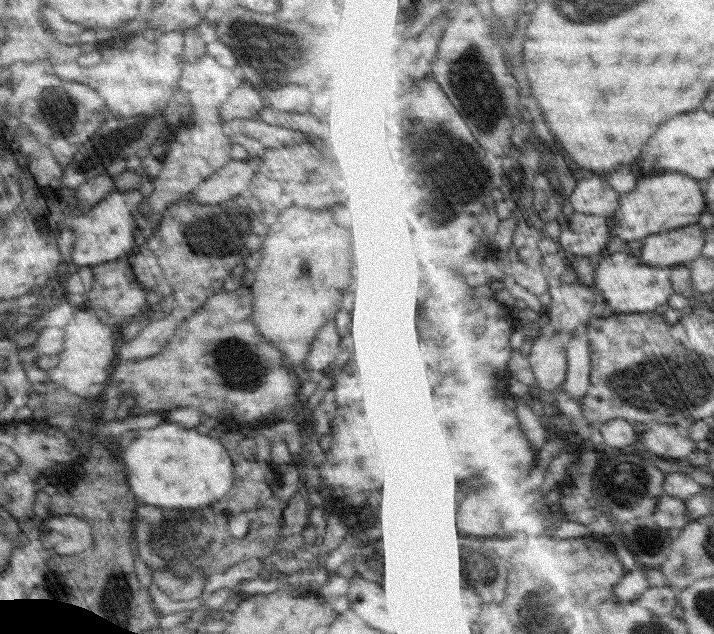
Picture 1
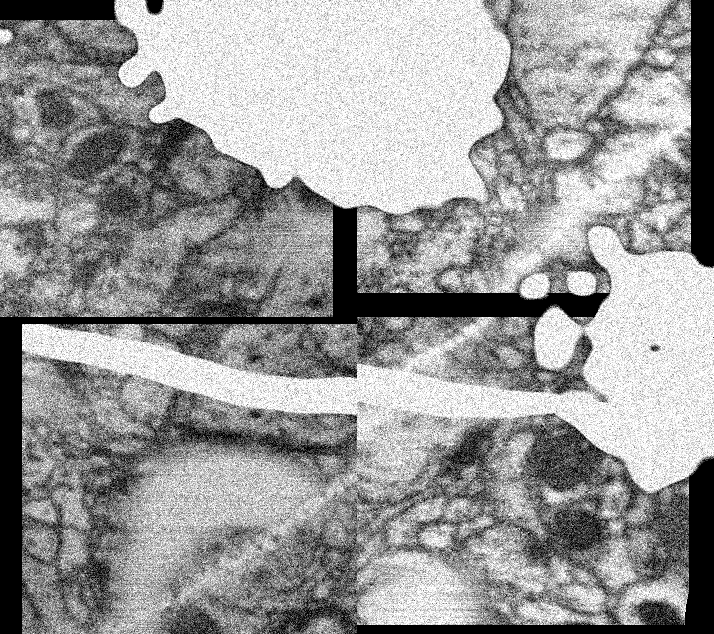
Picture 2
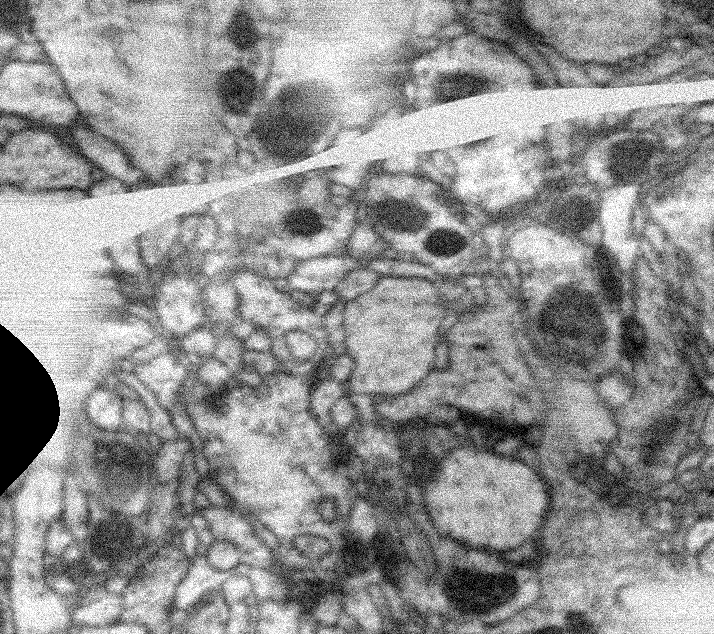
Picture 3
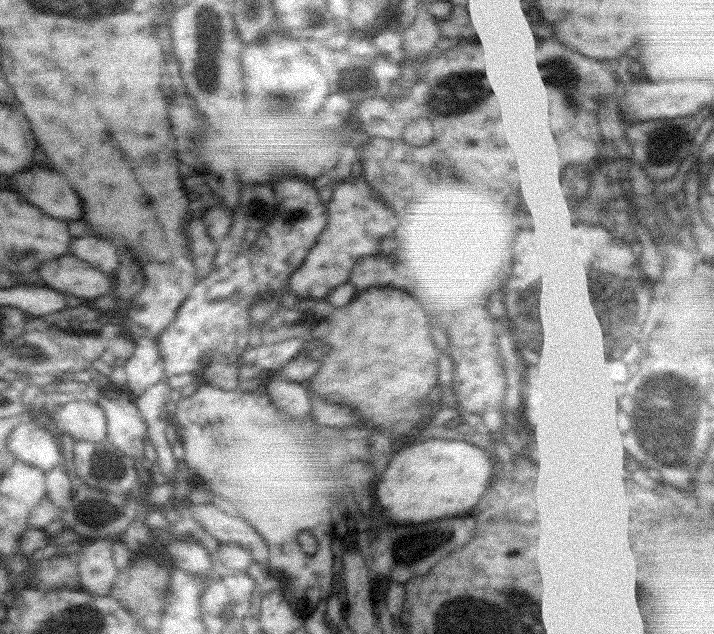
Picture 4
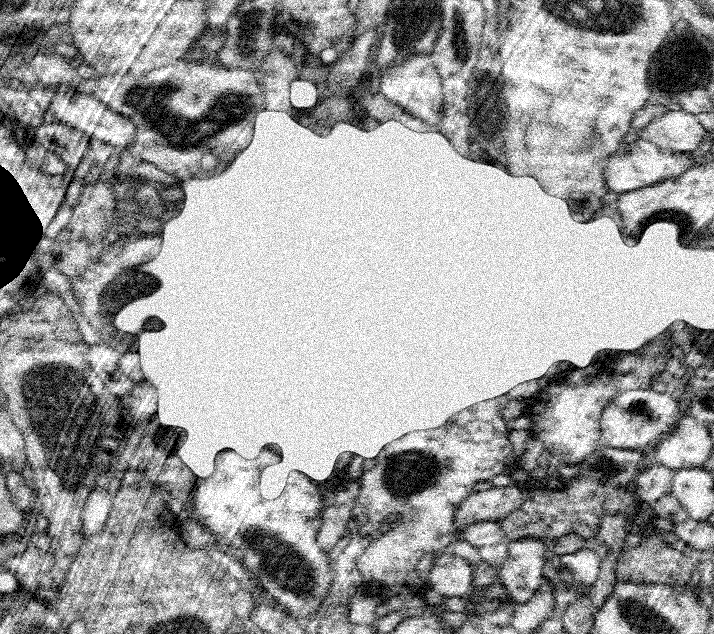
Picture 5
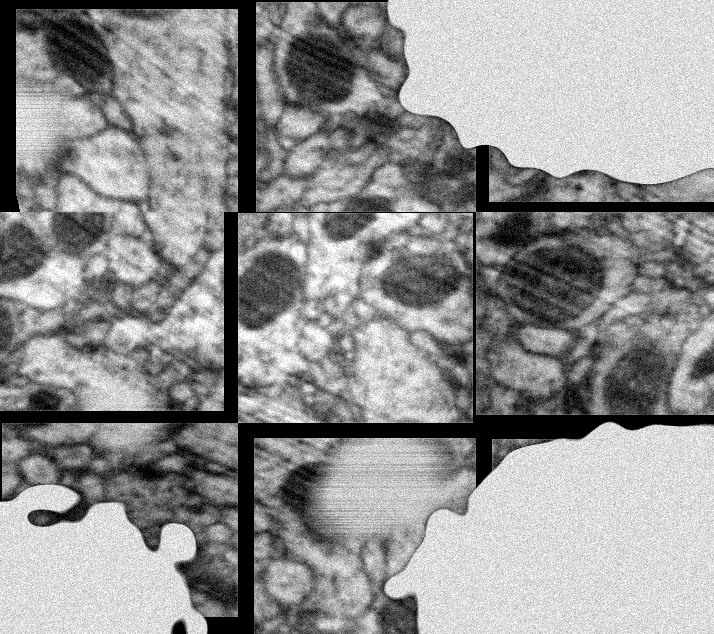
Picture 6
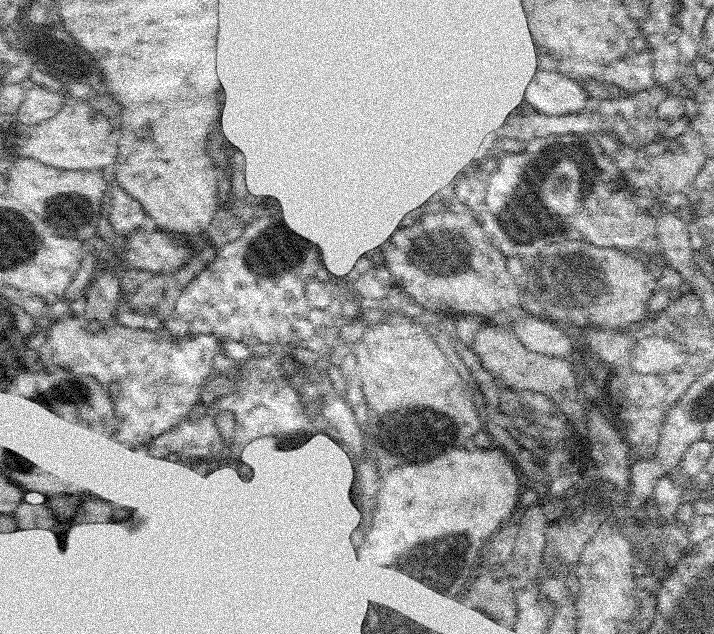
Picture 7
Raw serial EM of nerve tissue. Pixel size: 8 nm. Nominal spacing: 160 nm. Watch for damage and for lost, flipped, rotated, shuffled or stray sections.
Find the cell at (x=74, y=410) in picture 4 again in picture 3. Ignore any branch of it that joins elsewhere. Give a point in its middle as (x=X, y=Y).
(x=105, y=408)

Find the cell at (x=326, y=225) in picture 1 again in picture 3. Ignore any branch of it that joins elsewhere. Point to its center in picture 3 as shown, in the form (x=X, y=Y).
(x=394, y=320)

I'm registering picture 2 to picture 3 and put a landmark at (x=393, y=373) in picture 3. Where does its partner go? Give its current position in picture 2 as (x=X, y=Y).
(x=347, y=368)

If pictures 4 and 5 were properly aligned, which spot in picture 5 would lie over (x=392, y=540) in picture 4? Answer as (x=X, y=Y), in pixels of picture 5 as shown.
(x=271, y=536)

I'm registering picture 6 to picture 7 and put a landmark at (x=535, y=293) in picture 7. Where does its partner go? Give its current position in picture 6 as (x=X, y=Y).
(x=519, y=295)

